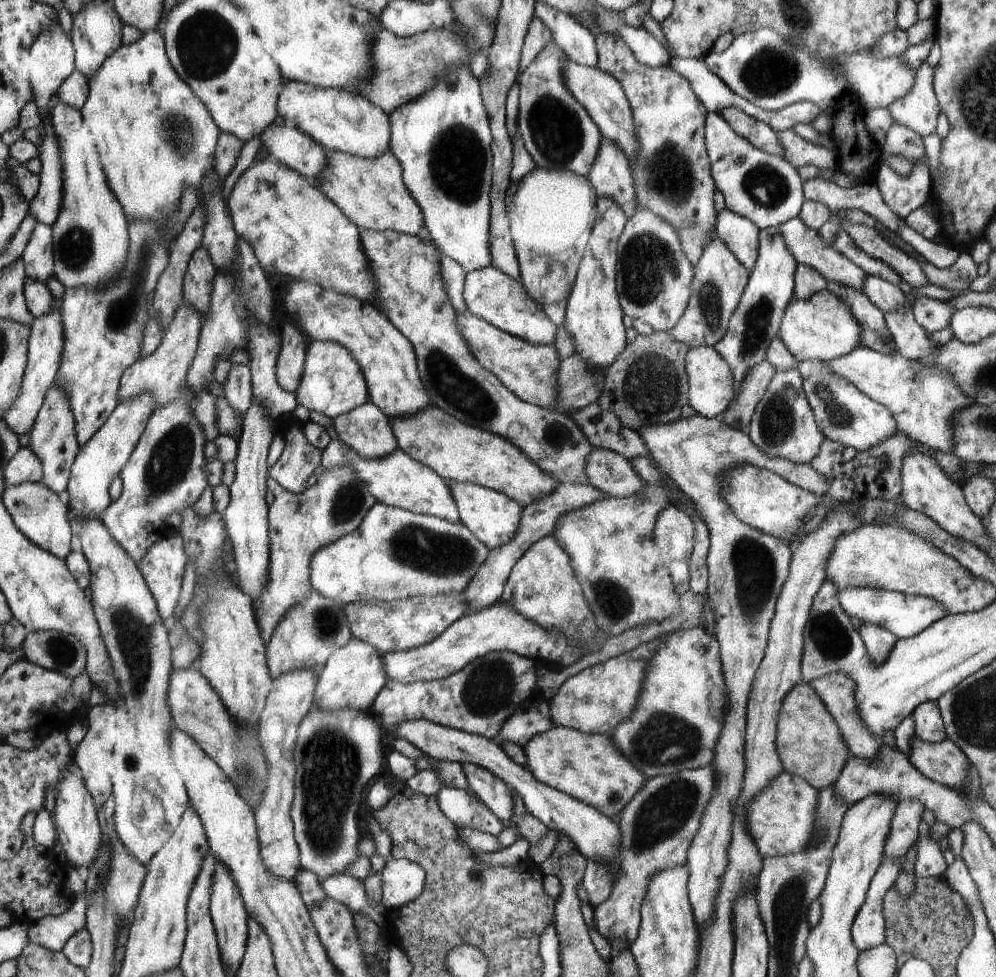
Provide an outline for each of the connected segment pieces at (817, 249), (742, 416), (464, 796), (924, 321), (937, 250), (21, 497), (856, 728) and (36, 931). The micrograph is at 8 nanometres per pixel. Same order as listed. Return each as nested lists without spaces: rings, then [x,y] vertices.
[[[794,218],[782,224],[778,227],[778,230],[780,230],[780,237],[784,240],[786,248],[792,252],[792,256],[794,256],[798,265],[804,264],[804,266],[814,268],[818,274],[824,276],[827,282],[836,282],[836,284],[842,284],[842,286],[848,286],[848,288],[862,292],[864,280],[866,280],[866,274],[862,271],[862,268],[858,268],[856,264],[852,263],[852,260],[848,260],[848,256],[842,256],[830,244],[826,244],[822,240],[822,236],[806,226],[800,218]]]
[[[762,360],[748,370],[748,374],[740,382],[740,394],[736,398],[736,404],[730,406],[719,418],[728,428],[748,433],[756,406],[764,397],[774,370],[768,360]]]
[[[443,787],[435,796],[442,813],[456,826],[478,830],[498,837],[506,829],[474,794],[453,787]]]
[[[914,296],[914,319],[927,334],[949,328],[956,306],[950,306],[949,301],[932,300],[922,296]]]
[[[898,218],[898,222],[900,222],[900,226],[896,228],[898,232],[895,234],[902,238],[908,246],[917,254],[920,254],[920,257],[930,262],[935,268],[940,270],[951,268],[956,263],[958,256],[962,253],[961,250],[949,244],[929,242],[924,236],[921,236],[918,232],[914,232],[914,230],[906,224],[904,218]]]
[[[39,481],[18,484],[18,486],[10,486],[10,488],[5,486],[1,500],[16,528],[29,540],[32,540],[33,544],[60,559],[65,560],[66,556],[70,556],[73,531],[64,497],[54,494]]]
[[[828,674],[816,680],[812,680],[809,686],[820,696],[820,700],[824,702],[826,709],[832,714],[834,720],[840,728],[844,743],[848,746],[852,756],[856,758],[864,758],[872,760],[878,756],[880,752],[881,741],[872,736],[872,732],[868,730],[864,718],[860,718],[860,708],[856,706],[856,684],[854,680],[839,677],[837,674]]]
[[[80,894],[78,898],[72,901],[70,910],[66,910],[64,914],[44,916],[36,922],[29,922],[28,939],[32,944],[38,944],[48,948],[49,950],[60,952],[63,951],[68,938],[72,934],[76,934],[82,928],[86,929],[86,910],[87,910],[87,894]]]

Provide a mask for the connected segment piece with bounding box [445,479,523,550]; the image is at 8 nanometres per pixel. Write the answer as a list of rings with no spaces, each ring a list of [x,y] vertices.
[[[445,480],[451,496],[457,505],[460,521],[480,540],[489,550],[505,546],[516,534],[516,528],[522,518],[522,506],[510,500],[502,492],[492,488],[472,484],[472,482],[456,482],[456,480]]]

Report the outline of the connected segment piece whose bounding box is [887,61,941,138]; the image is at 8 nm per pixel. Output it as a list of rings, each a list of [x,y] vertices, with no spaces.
[[[924,61],[915,73],[915,83],[909,93],[903,99],[895,100],[887,109],[896,123],[923,138],[936,132],[941,108],[933,89],[935,67]]]

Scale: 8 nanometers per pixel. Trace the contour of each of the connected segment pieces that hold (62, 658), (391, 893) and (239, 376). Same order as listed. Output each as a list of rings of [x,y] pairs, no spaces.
[[[30,632],[24,642],[24,659],[42,668],[60,672],[67,678],[85,673],[86,650],[80,638],[68,632]]]
[[[391,857],[381,873],[381,904],[386,910],[398,910],[424,891],[425,873],[418,863]]]
[[[233,364],[226,376],[226,382],[221,385],[226,402],[232,404],[232,408],[244,419],[253,400],[251,373],[240,364]]]

